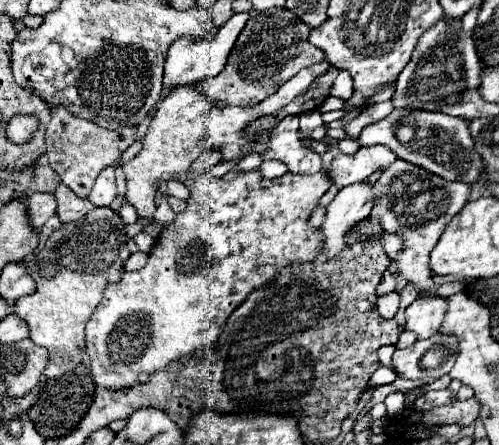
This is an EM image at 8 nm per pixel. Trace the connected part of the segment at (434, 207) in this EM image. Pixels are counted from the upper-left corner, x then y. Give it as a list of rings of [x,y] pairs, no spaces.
[[[396,161],[380,175],[380,179],[372,185],[372,191],[376,199],[368,219],[380,221],[380,227],[386,233],[398,235],[404,243],[404,249],[398,251],[398,257],[394,261],[398,267],[398,275],[408,279],[408,283],[420,295],[434,297],[436,283],[428,267],[428,257],[432,247],[438,243],[444,227],[468,203],[470,185],[462,181],[446,181],[444,177],[430,173],[424,167],[406,161]]]

